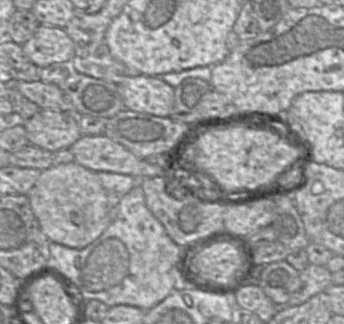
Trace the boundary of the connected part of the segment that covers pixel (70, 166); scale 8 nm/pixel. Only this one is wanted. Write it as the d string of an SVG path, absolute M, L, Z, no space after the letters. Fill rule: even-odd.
M74 161L43 170L27 195L28 206L50 242L83 249L94 242L110 225L107 191L102 186L97 172Z

